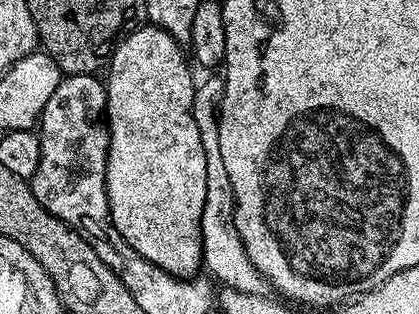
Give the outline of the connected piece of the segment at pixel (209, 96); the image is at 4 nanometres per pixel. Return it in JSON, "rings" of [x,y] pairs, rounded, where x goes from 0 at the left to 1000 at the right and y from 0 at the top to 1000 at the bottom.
{"rings":[[[492,239],[484,258],[480,248],[477,268],[463,287],[463,376],[468,404],[477,404],[477,455],[487,455],[487,506],[496,519],[496,596],[487,621],[487,685],[482,688],[487,857],[494,873],[561,917],[563,927],[632,936],[640,898],[601,838],[575,748],[558,717],[558,611],[554,583],[544,570],[544,545],[535,545],[535,506],[525,506],[520,465],[520,354],[539,287],[539,264],[527,242],[511,242],[520,239]]]}

